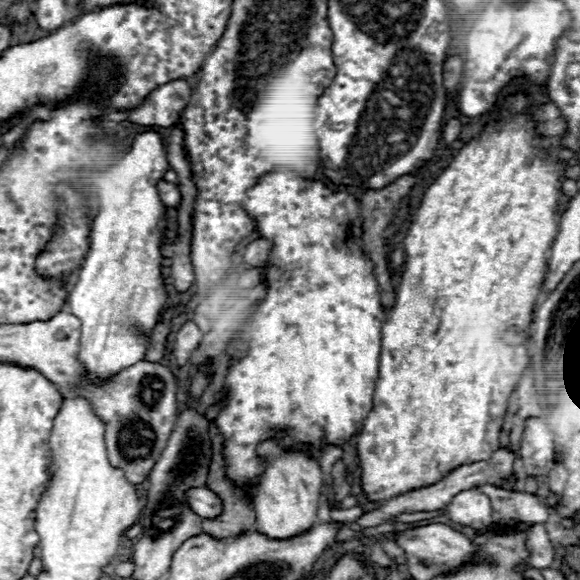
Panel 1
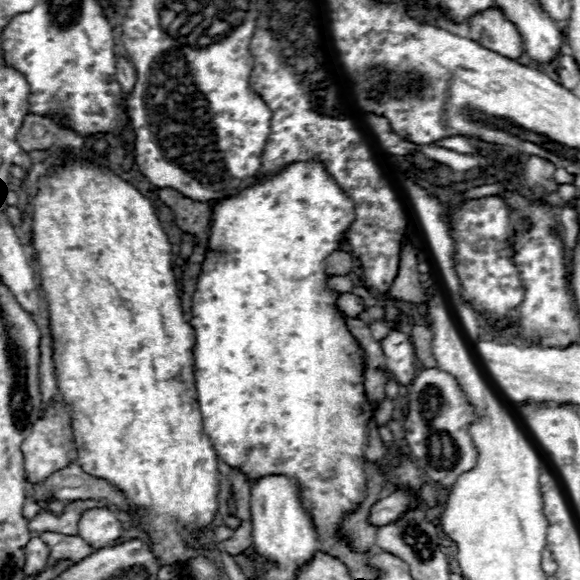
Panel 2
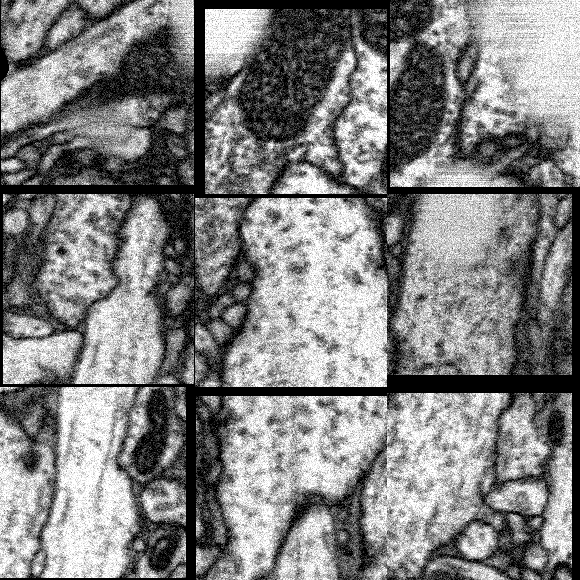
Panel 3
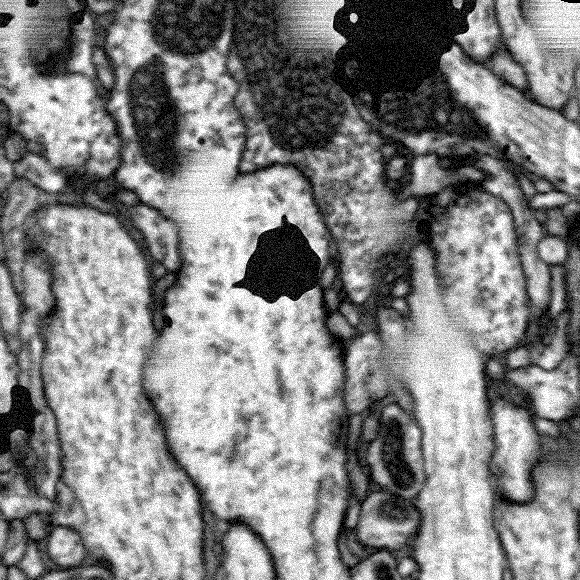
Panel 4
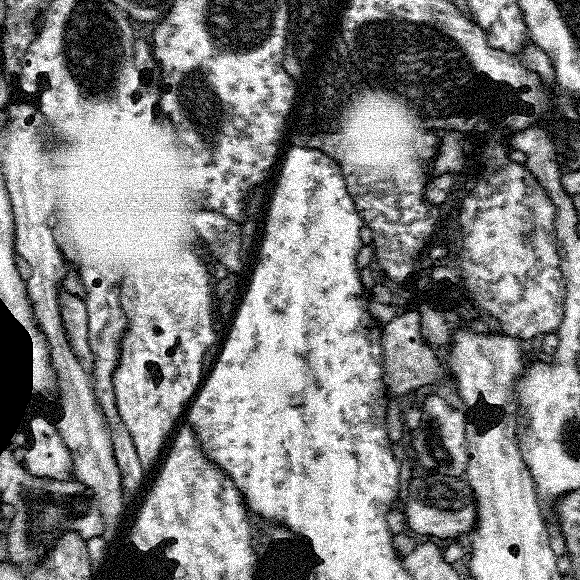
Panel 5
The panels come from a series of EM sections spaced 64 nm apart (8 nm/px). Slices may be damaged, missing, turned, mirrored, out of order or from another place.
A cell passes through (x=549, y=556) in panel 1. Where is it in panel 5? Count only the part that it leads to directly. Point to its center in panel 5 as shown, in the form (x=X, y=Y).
(x=97, y=547)

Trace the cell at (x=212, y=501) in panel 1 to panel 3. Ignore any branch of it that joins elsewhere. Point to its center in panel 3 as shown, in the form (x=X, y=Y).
(x=163, y=500)

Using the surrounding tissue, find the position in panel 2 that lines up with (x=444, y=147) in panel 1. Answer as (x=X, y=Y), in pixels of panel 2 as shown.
(x=132, y=158)

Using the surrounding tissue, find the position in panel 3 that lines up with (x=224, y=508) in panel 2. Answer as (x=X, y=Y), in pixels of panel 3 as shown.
(x=361, y=519)

